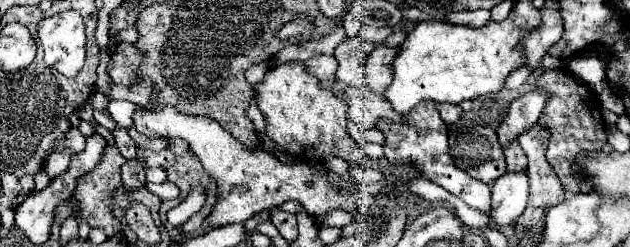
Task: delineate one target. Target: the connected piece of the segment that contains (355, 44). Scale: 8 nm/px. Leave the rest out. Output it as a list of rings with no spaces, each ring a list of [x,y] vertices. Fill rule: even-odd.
[[[343,39],[333,57],[337,59],[337,79],[357,87],[357,89],[367,89],[367,73],[365,73],[365,59],[367,59],[369,43],[361,39]]]

